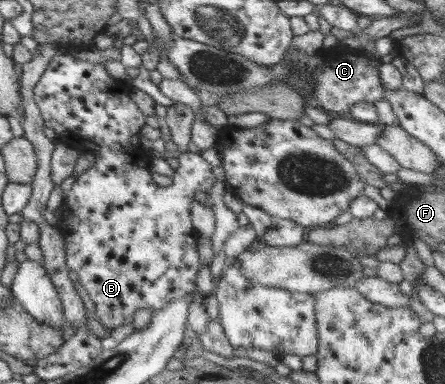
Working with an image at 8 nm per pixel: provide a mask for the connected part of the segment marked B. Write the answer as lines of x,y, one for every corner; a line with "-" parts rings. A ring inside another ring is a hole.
74,54
54,55
42,77
32,90
32,98
40,110
46,128
52,128
60,143
74,147
80,153
95,154
95,163
76,177
65,197
70,216
62,220
59,231
65,240
65,261
77,272
78,282
94,302
100,323
108,330
133,322
136,311
142,308
160,310
168,302
184,298
196,289
196,274
200,256
197,244
199,232
192,225
192,199
198,192
209,192
216,181
212,166
201,154
181,152
175,162
173,183
158,186
149,168
138,168
138,150
131,144
131,136
140,133
145,116
130,98
130,83
112,79
100,63
82,61

